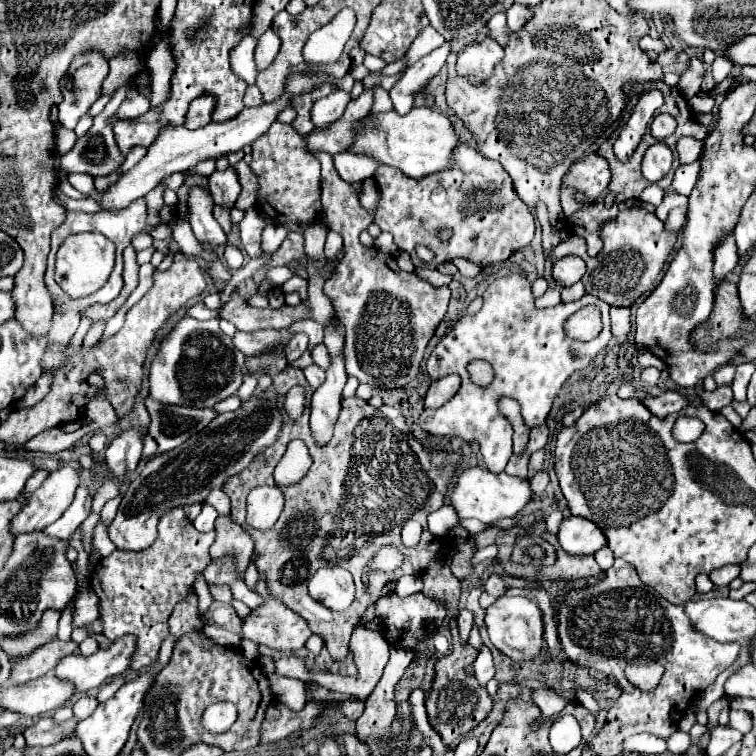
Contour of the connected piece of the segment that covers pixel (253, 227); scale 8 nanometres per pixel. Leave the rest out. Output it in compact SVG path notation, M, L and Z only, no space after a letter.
M256 206L246 210L244 220L240 222L240 238L242 238L244 250L248 252L250 258L256 258L262 254L262 230L264 230L264 214L260 214L260 210L256 210Z

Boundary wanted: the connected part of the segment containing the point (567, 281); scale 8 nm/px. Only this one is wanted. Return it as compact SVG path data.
M564 256L554 262L552 266L552 278L556 282L562 282L562 286L572 286L578 280L582 280L586 272L586 264L578 256Z

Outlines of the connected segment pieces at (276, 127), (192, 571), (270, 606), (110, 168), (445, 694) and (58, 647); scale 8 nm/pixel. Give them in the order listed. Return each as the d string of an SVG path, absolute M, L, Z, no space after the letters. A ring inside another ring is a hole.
M274 122L268 134L262 134L252 144L254 162L250 168L258 174L262 186L262 198L268 202L270 214L276 216L279 224L288 222L312 222L314 216L320 218L320 164L318 160L304 150L304 136L298 134L292 124Z
M174 508L174 510L170 510L168 514L162 516L162 520L158 524L158 538L150 548L140 550L140 552L116 550L110 556L102 558L100 564L96 566L96 570L90 578L90 586L100 598L100 618L104 622L104 636L108 640L114 640L114 638L124 636L124 634L136 634L138 636L138 650L132 656L132 664L130 664L132 670L140 670L140 668L156 662L160 644L168 636L168 618L172 614L172 608L178 600L182 600L186 596L188 590L192 590L196 574L202 572L206 568L206 564L210 562L208 548L210 548L212 542L214 542L214 532L200 534L192 526L192 522L186 518L184 510Z
M264 574L258 576L254 592L264 598L264 604L258 608L252 608L250 614L242 618L242 638L254 640L254 642L264 644L264 646L274 648L274 650L298 650L298 648L302 648L306 644L306 640L312 636L308 622L300 614L290 610L284 602L280 602L278 598L272 598L268 594L268 582L266 582Z
M122 86L122 90L118 90L110 104L106 106L104 112L100 112L96 118L94 118L94 126L88 130L86 136L82 136L78 140L78 144L62 156L62 170L66 174L72 174L72 172L84 172L84 174L90 174L90 176L104 176L104 174L110 174L110 172L118 172L122 162L124 162L124 156L120 154L118 146L116 146L116 140L114 140L114 134L112 134L112 126L110 126L110 116L118 110L120 102L124 100L126 96L126 86Z
M456 614L450 618L450 634L452 634L452 652L442 656L436 662L436 674L432 680L432 688L426 696L426 710L428 710L430 724L434 726L436 732L440 732L444 744L456 742L456 738L460 738L462 734L472 730L478 722L482 722L492 708L492 698L486 692L486 688L478 684L474 674L466 672L466 666L476 660L478 650L470 644L462 644L458 624L456 624Z
M54 638L50 644L36 648L32 654L28 654L24 658L14 658L10 678L14 682L28 682L28 680L40 678L40 676L52 672L56 668L56 662L60 662L60 658L74 654L76 648L78 648L78 644L72 640L62 642L62 640Z

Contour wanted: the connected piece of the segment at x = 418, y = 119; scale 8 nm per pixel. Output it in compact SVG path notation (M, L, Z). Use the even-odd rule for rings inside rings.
M414 108L406 116L400 116L398 112L386 112L360 120L356 124L356 142L350 150L356 154L368 154L386 166L394 166L410 178L424 178L428 174L452 168L452 156L458 144L460 138L446 114L434 112L430 108Z

